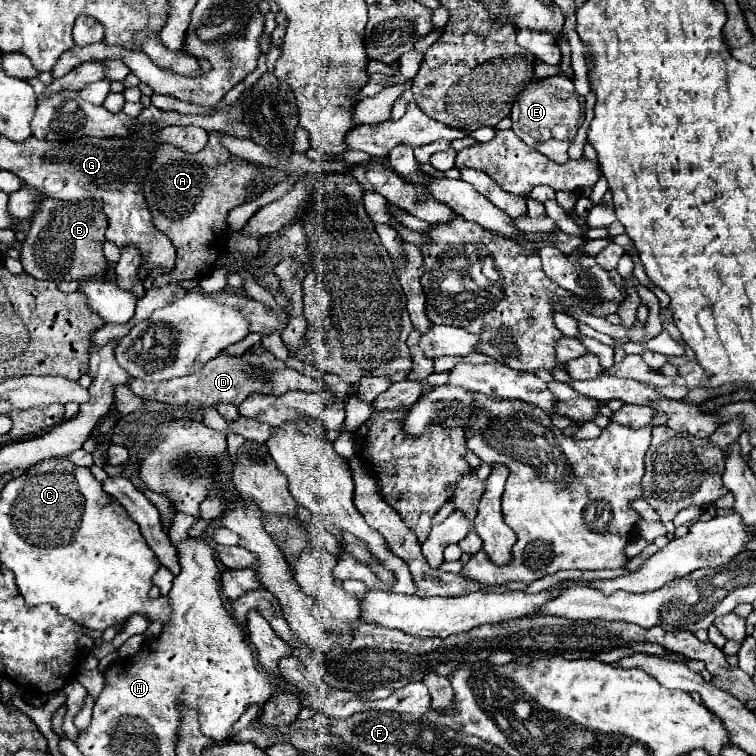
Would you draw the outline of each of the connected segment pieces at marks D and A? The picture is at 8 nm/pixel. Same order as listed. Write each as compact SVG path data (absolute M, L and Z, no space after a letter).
M253 345L241 357L219 353L217 357L207 361L197 373L185 375L185 377L177 377L177 379L169 379L169 381L161 381L161 383L131 379L129 389L137 397L155 399L155 401L169 403L169 405L205 405L205 407L211 407L217 403L241 405L251 393L283 395L291 389L313 393L313 391L319 391L321 385L315 379L287 367L285 361L275 359L263 345Z
M209 131L209 141L199 153L187 153L173 145L161 147L143 193L153 215L153 225L163 231L177 249L175 269L171 273L175 281L201 279L217 267L217 259L227 251L227 215L247 201L259 173L259 165L227 151L217 131Z

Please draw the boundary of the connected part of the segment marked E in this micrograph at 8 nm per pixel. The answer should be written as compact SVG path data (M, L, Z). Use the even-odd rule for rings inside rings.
M553 75L553 77L547 77L547 79L533 79L523 89L523 93L517 97L517 101L513 103L511 119L513 119L513 131L517 133L517 137L521 141L525 141L529 147L539 149L539 153L547 155L551 161L563 163L563 161L569 161L567 149L571 145L571 139L569 137L563 139L563 141L555 139L553 137L553 127L555 125L565 125L567 131L573 131L575 127L579 127L581 119L583 119L583 99L575 91L573 81L569 81L567 77ZM561 91L567 91L567 95L565 93L561 95Z

